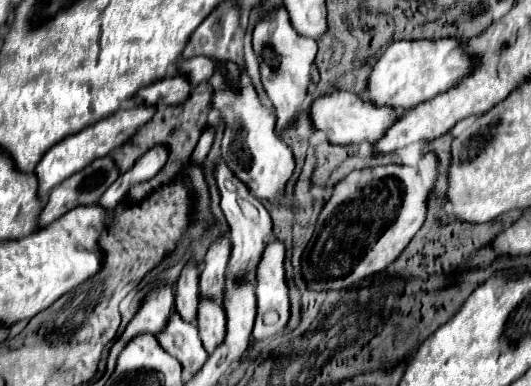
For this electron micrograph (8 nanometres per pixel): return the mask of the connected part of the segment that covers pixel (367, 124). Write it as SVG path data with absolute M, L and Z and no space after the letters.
M334 91L330 95L318 97L310 105L308 115L312 119L314 129L324 131L328 143L332 145L352 145L352 143L364 143L364 141L374 143L396 121L396 111L392 111L390 107L376 107L364 101L362 97L358 97L356 93L348 93L348 91Z

